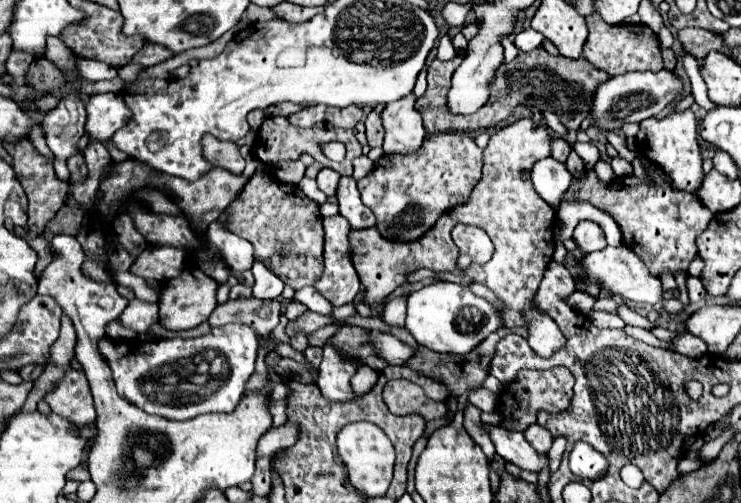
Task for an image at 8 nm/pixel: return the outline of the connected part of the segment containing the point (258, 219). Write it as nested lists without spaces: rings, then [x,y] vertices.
[[[256,172],[248,180],[248,184],[240,192],[240,196],[230,204],[226,214],[228,214],[228,218],[226,218],[224,226],[230,232],[234,232],[236,236],[242,236],[250,244],[254,244],[254,258],[256,258],[256,262],[262,262],[284,284],[288,284],[294,290],[300,290],[304,286],[312,286],[318,280],[318,276],[324,270],[324,264],[322,263],[322,253],[324,252],[322,216],[318,212],[318,204],[312,202],[310,198],[304,198],[302,192],[296,186],[276,182],[276,180],[268,178],[262,172]]]

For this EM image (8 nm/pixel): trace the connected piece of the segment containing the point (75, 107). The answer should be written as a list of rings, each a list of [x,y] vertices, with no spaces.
[[[78,96],[62,98],[60,104],[44,116],[44,134],[48,148],[54,154],[56,176],[67,184],[70,172],[66,168],[66,158],[76,154],[76,142],[84,136],[84,122],[86,110]]]

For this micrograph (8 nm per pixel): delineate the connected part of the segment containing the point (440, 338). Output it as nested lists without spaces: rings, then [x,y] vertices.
[[[434,282],[408,296],[406,330],[426,348],[442,354],[466,354],[472,352],[480,340],[486,340],[490,332],[504,328],[500,314],[468,286]]]

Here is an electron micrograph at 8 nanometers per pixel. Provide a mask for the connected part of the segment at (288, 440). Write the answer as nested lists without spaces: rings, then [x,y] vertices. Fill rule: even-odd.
[[[292,420],[284,422],[282,426],[274,426],[270,428],[258,442],[256,448],[256,456],[272,456],[274,452],[278,452],[280,448],[290,448],[294,446],[298,440],[298,424],[294,424]]]

